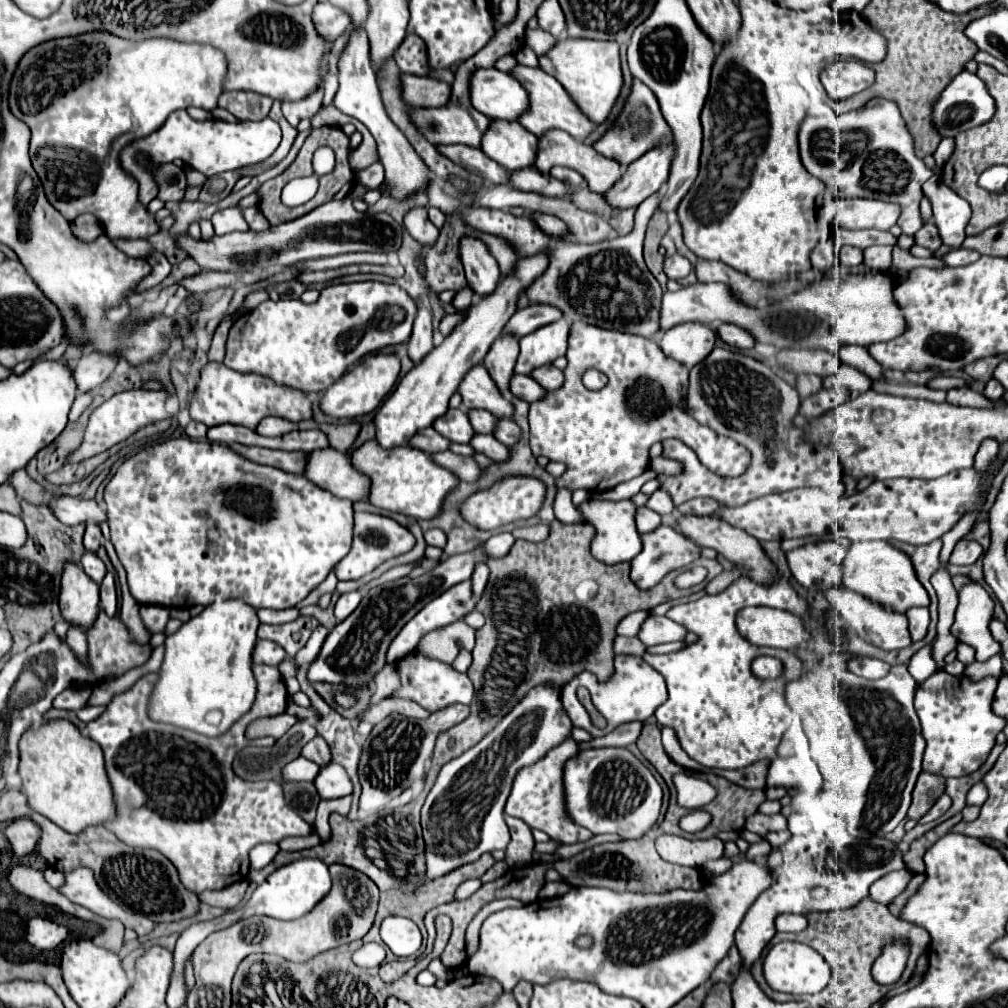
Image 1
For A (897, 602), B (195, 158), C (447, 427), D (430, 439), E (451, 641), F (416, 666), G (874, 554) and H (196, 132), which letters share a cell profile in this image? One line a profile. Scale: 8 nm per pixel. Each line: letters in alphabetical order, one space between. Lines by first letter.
A G
B H
C
D
E
F

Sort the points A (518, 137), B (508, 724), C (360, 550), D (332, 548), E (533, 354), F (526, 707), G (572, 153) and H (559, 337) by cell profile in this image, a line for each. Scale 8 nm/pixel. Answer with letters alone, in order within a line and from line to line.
A
B F
C
D
E H
G

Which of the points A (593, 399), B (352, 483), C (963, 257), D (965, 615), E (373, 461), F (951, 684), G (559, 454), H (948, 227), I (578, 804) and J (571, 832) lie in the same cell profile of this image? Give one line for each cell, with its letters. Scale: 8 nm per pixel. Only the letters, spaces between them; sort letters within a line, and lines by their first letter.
A G
B
C
D
E
F
H
I
J

